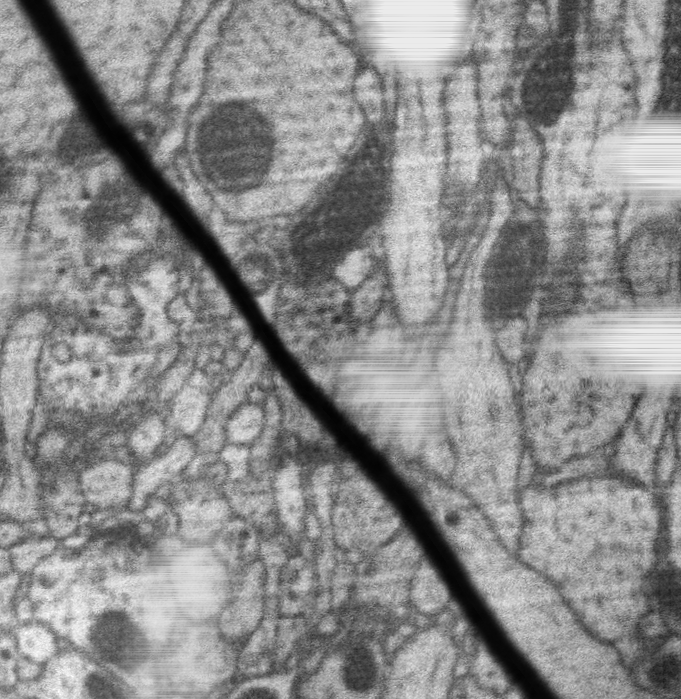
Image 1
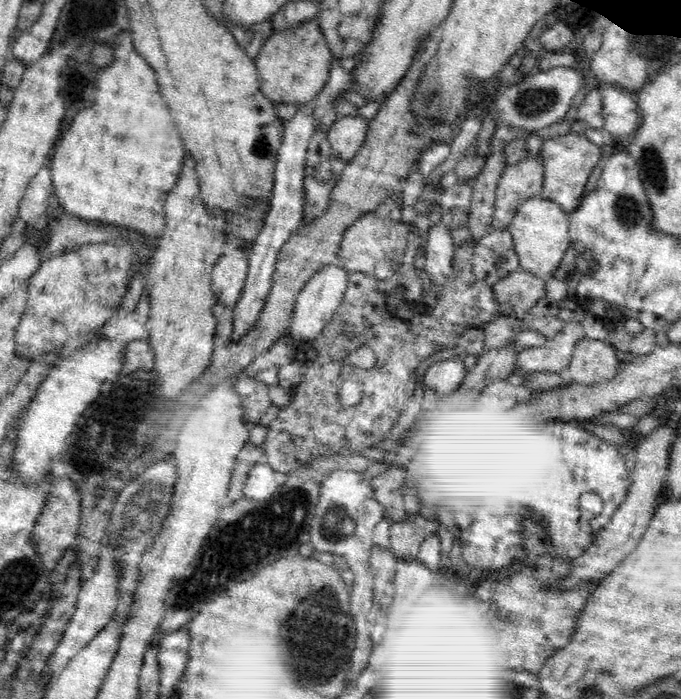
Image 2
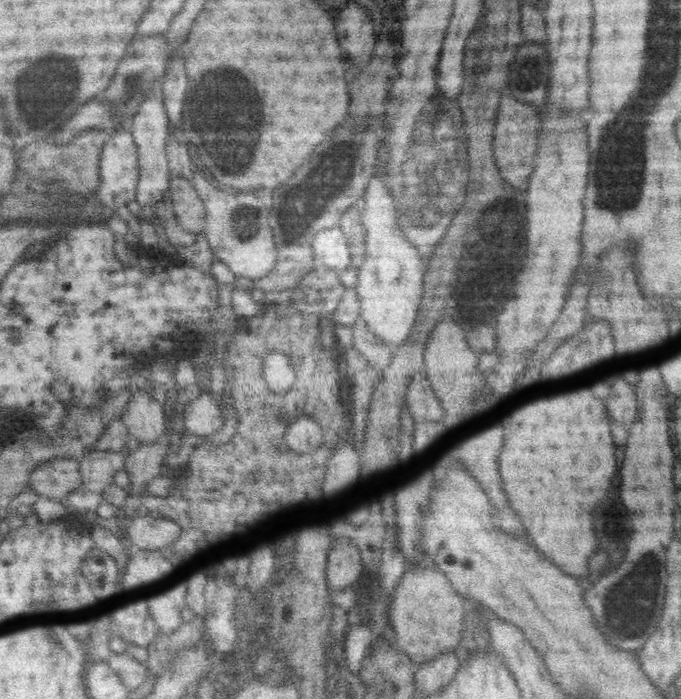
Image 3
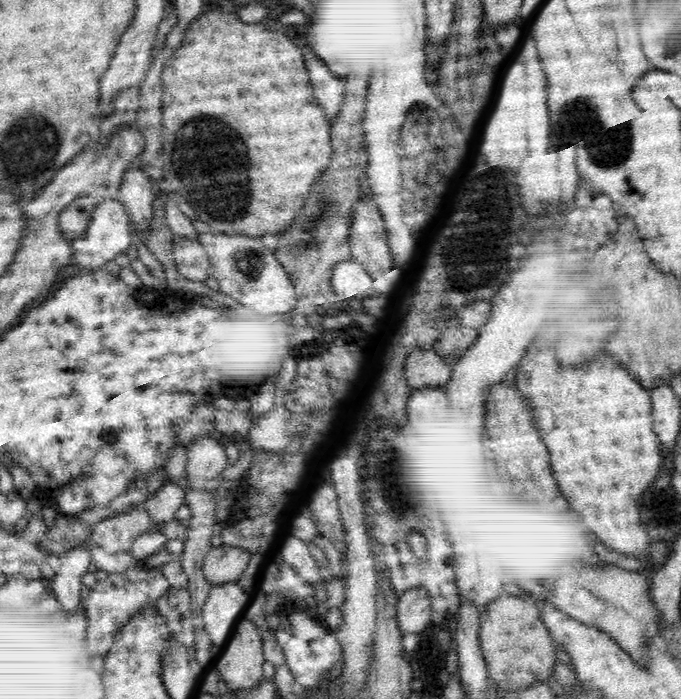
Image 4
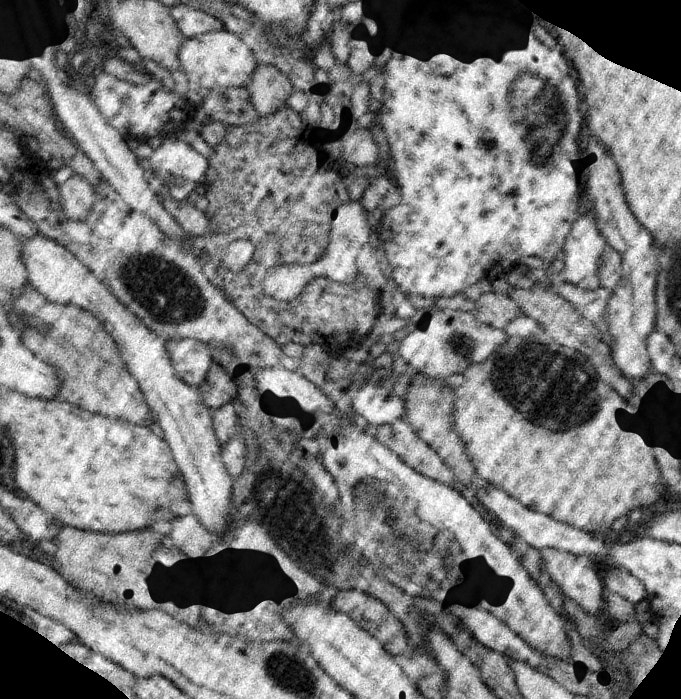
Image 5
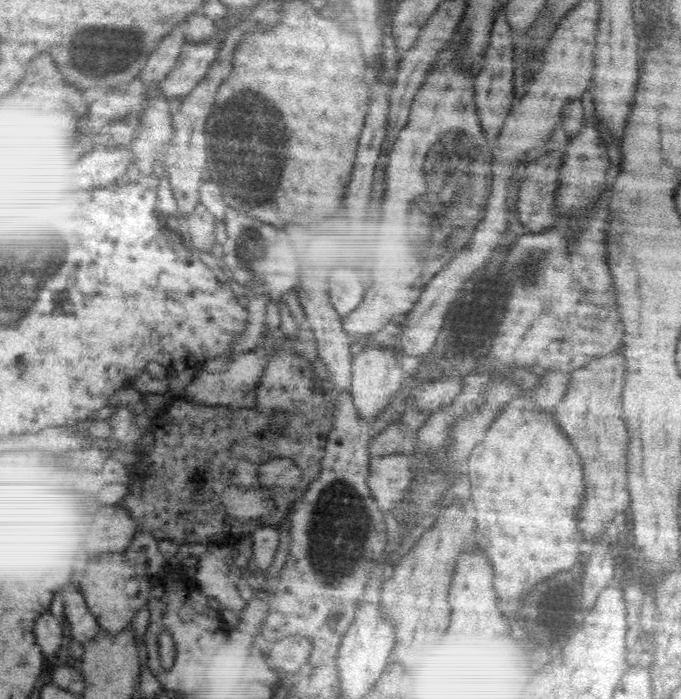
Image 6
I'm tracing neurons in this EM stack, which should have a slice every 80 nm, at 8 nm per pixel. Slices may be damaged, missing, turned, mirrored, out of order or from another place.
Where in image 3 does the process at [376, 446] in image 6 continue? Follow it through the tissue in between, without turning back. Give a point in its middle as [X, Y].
[422, 403]

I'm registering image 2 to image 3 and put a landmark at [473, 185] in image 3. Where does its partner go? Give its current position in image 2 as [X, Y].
[106, 493]

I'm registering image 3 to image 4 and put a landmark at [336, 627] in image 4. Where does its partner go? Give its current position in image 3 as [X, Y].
[261, 587]

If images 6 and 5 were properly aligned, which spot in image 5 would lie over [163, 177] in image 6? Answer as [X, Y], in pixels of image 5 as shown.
[553, 293]

